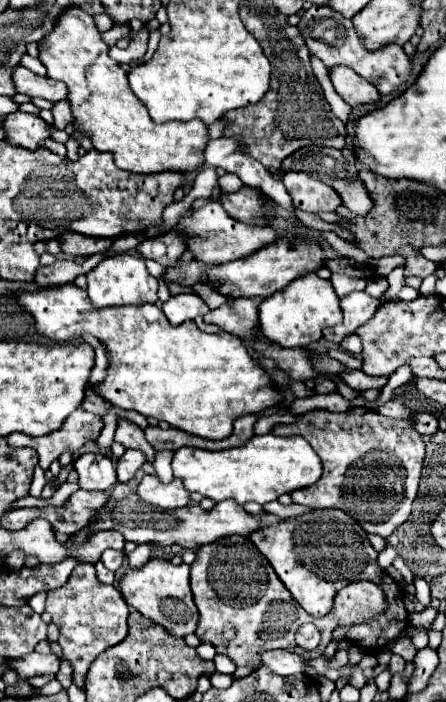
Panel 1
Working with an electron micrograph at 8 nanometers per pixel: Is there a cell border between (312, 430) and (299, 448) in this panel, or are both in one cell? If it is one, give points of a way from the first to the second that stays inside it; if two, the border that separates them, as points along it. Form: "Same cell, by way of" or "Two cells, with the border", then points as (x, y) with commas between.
Two cells, with the border (271, 433), (279, 437), (303, 437), (317, 452), (321, 460), (322, 475), (319, 477), (318, 482), (313, 483), (313, 486), (291, 491), (289, 494)

